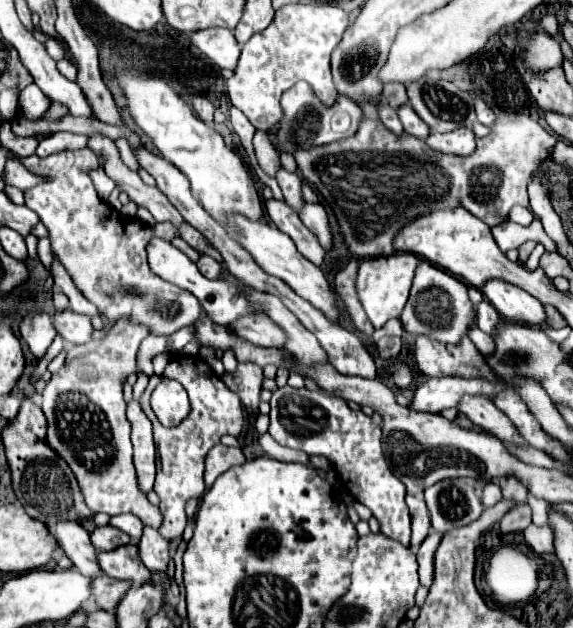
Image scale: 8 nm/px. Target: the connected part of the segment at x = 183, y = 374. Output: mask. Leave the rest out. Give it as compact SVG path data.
M194 356L172 358L170 364L164 370L164 378L178 380L186 388L186 392L190 396L190 406L192 406L190 416L178 428L164 428L150 408L150 396L154 392L154 388L158 386L160 376L150 378L150 384L148 384L148 388L146 388L146 392L140 400L144 414L152 422L154 444L156 444L158 458L160 458L154 492L160 498L160 512L162 512L164 520L162 520L162 526L158 528L158 532L162 536L166 536L166 540L172 542L174 538L180 538L184 528L186 528L184 506L186 506L188 498L200 498L206 490L204 458L206 458L208 450L212 446L216 446L224 434L240 436L246 418L244 418L244 410L242 410L238 394L234 394L214 372L210 372L210 366L200 356L196 356L196 358Z

